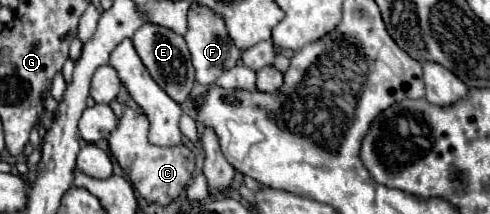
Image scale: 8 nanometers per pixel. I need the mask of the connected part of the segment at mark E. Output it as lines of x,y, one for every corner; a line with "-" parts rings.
146,21
138,33
134,33
132,37
134,47
142,59
142,63
146,65
146,69
150,71
152,79
176,101
176,103
184,103
190,97
192,85
194,85
194,67
190,61
190,51
186,47
186,41
182,35
174,33
172,29
166,29
162,25
154,25
150,21

